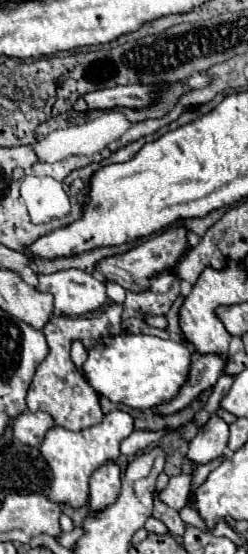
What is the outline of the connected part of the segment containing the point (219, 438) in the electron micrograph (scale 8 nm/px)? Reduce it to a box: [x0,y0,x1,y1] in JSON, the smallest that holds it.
[187,416,229,466]

